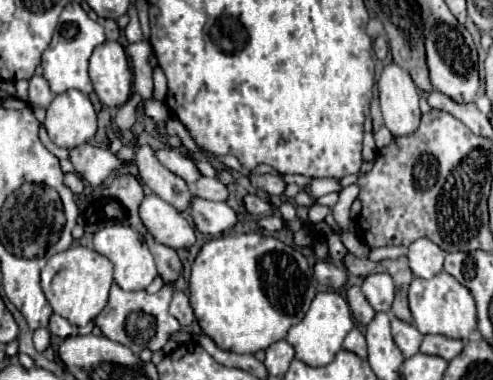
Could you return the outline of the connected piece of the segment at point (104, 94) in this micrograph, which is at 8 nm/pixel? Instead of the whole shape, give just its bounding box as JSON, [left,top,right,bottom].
[88,42,132,108]

